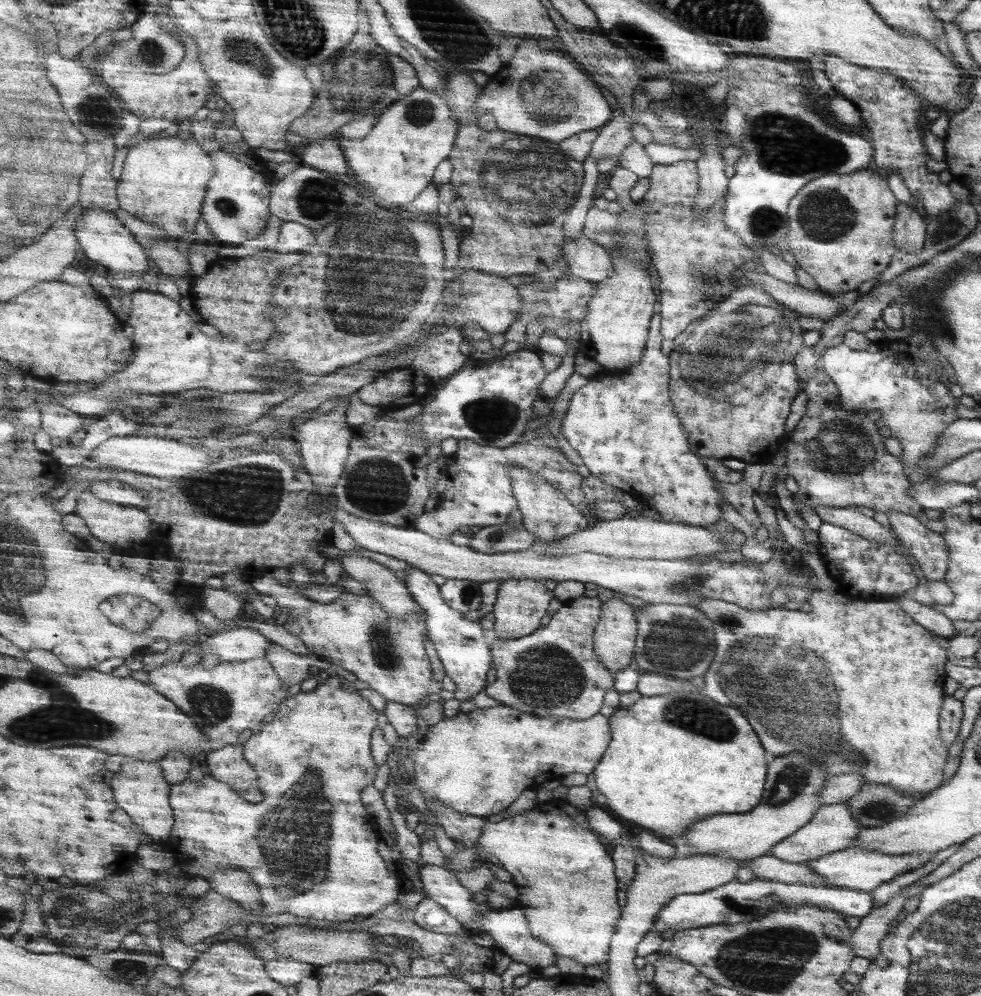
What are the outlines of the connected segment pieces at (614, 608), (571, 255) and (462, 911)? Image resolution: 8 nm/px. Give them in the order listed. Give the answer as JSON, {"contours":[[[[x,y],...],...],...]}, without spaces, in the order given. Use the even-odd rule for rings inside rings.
{"contours":[[[[607,592],[603,616],[597,626],[597,654],[599,660],[615,674],[635,664],[635,650],[639,638],[637,608],[623,602],[621,594]]],[[[581,234],[577,240],[565,246],[565,256],[569,260],[569,272],[575,278],[587,280],[587,282],[601,282],[613,276],[615,260],[611,252]]],[[[425,866],[421,868],[421,882],[425,886],[425,898],[431,898],[435,902],[439,902],[441,906],[445,906],[445,910],[455,916],[465,928],[477,928],[477,934],[489,934],[495,940],[495,950],[503,952],[507,956],[513,958],[513,962],[523,962],[527,964],[531,970],[543,970],[551,964],[555,964],[555,958],[559,954],[555,954],[553,946],[543,942],[541,938],[537,938],[529,926],[529,918],[527,912],[517,904],[511,910],[499,910],[499,908],[489,908],[487,904],[477,904],[473,900],[473,892],[469,892],[457,878],[457,872],[449,870],[447,866]]]]}

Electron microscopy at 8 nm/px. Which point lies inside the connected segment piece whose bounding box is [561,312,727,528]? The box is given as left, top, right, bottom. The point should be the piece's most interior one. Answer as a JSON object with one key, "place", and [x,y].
{"place":[624,425]}

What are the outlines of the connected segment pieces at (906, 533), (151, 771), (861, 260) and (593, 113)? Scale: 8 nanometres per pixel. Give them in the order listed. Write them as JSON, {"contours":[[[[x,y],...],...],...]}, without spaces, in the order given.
{"contours":[[[[891,512],[887,518],[899,544],[919,564],[923,578],[929,582],[945,582],[949,550],[943,536],[927,530],[927,526],[913,516]]],[[[127,758],[123,770],[113,776],[115,800],[127,812],[131,822],[157,846],[163,846],[175,828],[175,808],[171,806],[171,782],[165,778],[161,764]]],[[[873,166],[851,174],[827,174],[807,182],[797,196],[789,200],[787,208],[787,238],[783,244],[823,292],[855,292],[865,280],[879,276],[897,252],[893,242],[893,224],[897,200],[887,188],[887,178],[881,178]]],[[[541,40],[523,42],[515,58],[495,74],[477,104],[477,118],[491,114],[499,130],[533,136],[547,142],[565,142],[589,130],[601,130],[613,120],[613,110],[597,82],[571,58],[549,50]]]]}

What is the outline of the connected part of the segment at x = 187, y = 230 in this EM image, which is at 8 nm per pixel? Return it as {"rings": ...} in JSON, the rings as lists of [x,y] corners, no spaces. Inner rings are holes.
{"rings":[[[179,136],[153,138],[139,142],[129,150],[123,178],[119,180],[121,210],[149,222],[159,224],[171,236],[193,240],[195,226],[203,220],[203,208],[211,180],[215,180],[215,162],[201,148],[199,140],[183,140]]]}

